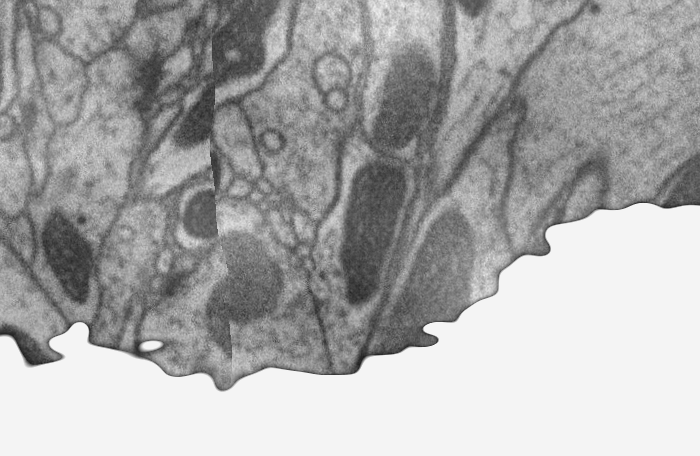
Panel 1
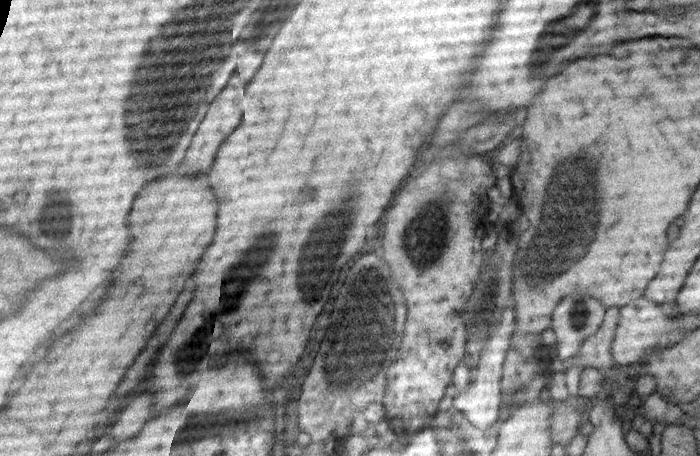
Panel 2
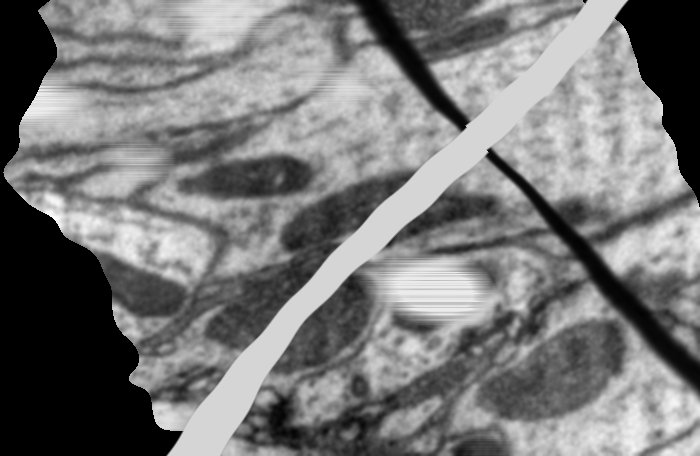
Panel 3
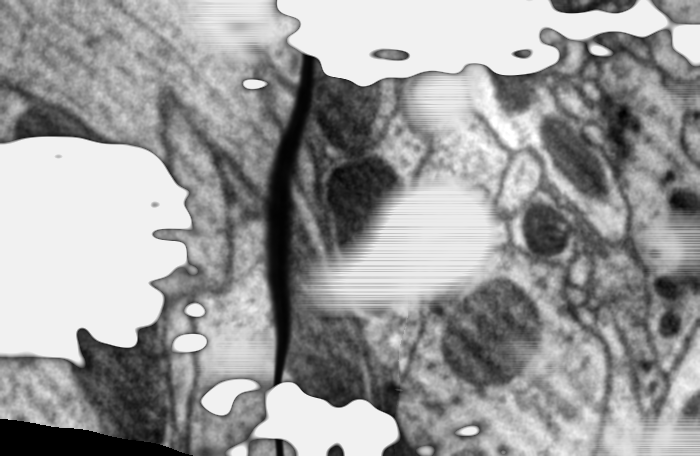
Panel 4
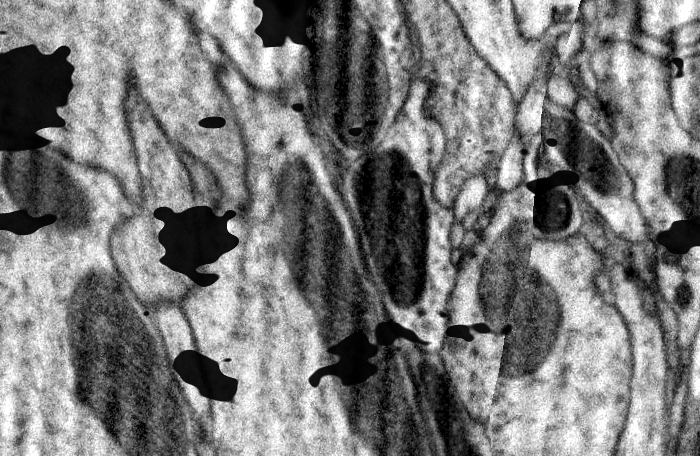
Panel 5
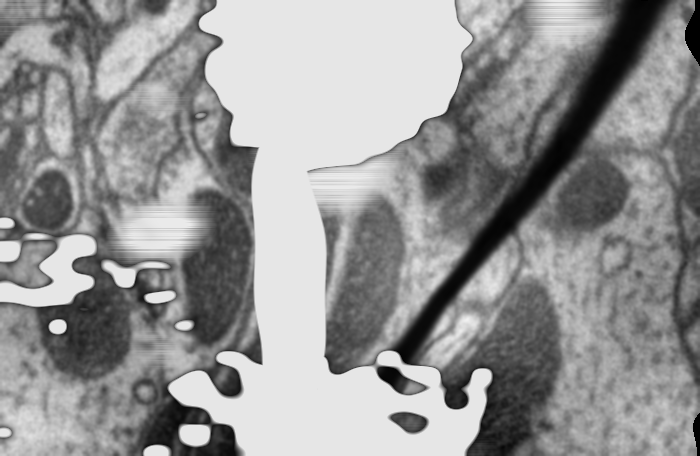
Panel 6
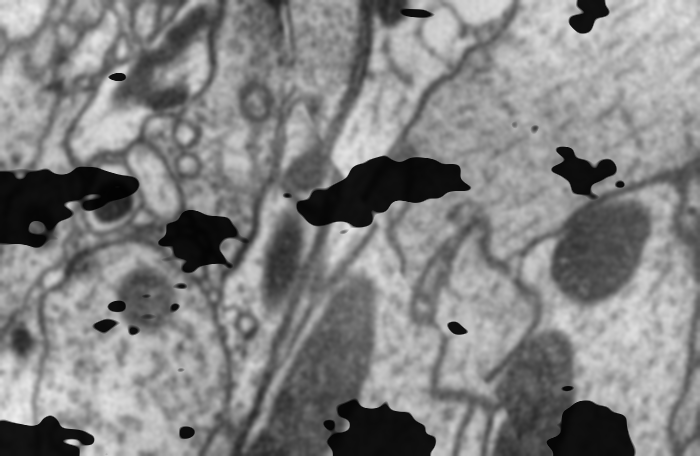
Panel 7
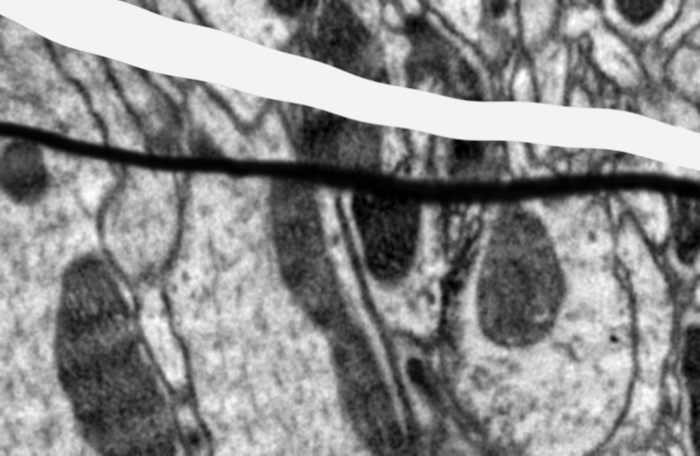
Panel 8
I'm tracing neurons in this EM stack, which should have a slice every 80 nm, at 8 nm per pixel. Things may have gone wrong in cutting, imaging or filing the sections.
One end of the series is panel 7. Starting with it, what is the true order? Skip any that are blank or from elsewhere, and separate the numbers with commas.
7, 1, 4, 5, 6, 8, 3, 2

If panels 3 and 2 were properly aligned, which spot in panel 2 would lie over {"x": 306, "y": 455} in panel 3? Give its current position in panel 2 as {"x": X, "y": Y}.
{"x": 444, "y": 425}

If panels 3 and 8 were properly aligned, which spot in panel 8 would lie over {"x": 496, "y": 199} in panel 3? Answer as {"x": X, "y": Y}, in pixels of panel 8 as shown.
{"x": 326, "y": 317}

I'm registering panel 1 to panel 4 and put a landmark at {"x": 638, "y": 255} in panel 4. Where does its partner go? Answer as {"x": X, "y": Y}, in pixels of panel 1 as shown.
{"x": 114, "y": 225}

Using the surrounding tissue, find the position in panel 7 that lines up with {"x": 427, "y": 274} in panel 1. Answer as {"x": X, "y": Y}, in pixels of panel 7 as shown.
{"x": 332, "y": 313}

